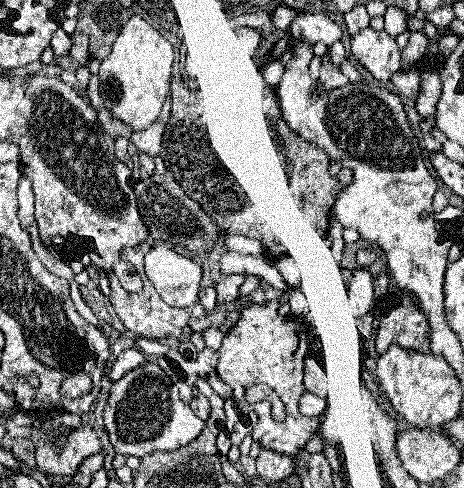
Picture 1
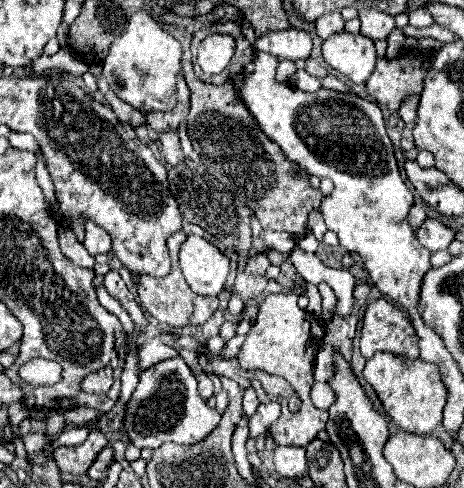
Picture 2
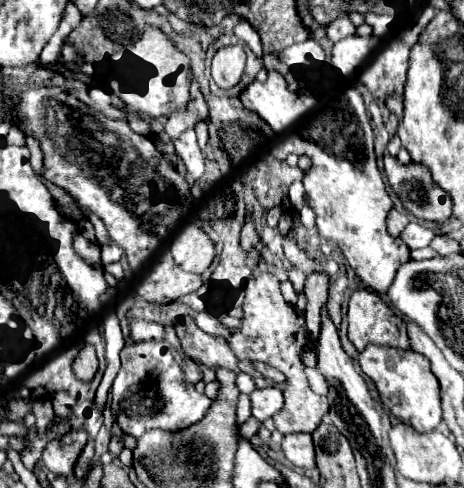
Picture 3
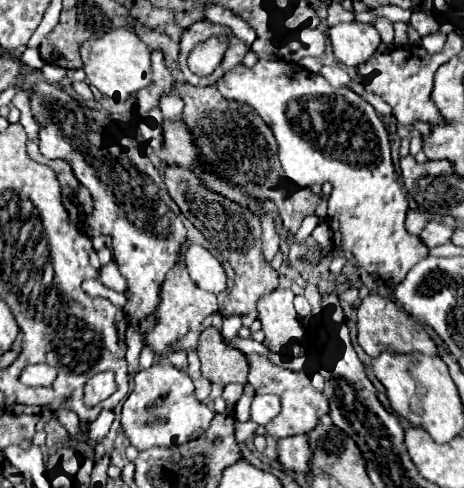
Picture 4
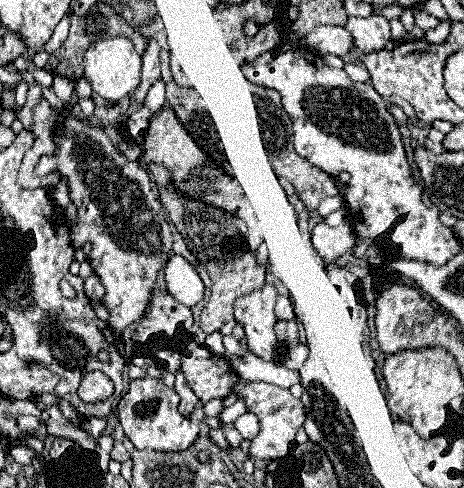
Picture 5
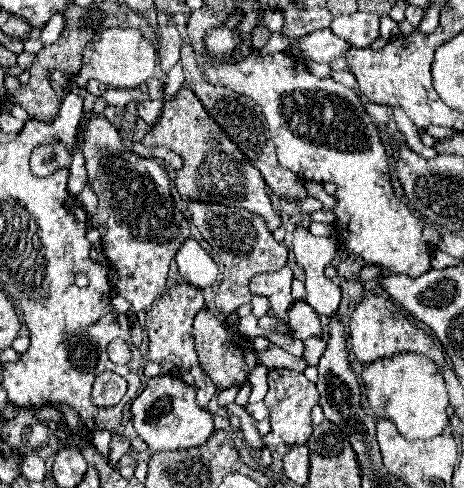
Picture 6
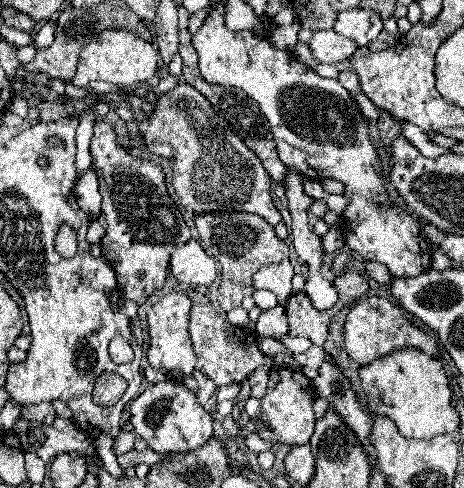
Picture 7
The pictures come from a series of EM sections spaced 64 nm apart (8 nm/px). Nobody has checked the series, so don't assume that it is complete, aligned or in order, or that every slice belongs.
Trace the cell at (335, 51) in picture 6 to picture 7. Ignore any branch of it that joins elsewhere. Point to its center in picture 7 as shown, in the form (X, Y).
(329, 47)

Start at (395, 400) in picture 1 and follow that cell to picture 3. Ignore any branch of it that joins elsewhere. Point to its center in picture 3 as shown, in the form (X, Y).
(404, 381)

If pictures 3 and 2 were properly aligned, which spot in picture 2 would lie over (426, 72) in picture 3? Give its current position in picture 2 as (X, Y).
(444, 92)

